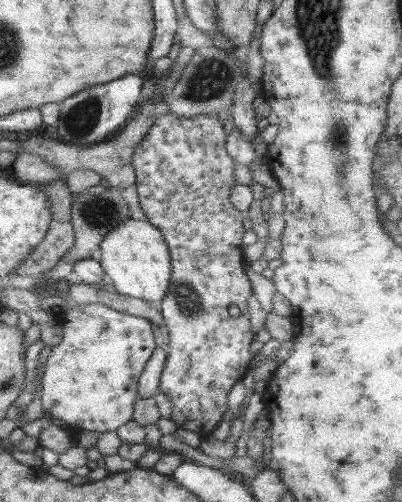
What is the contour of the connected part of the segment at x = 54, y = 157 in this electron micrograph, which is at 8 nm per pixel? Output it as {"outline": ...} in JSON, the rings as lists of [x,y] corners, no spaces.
{"outline":[[[152,101],[137,105],[137,109],[129,121],[123,124],[123,128],[106,142],[98,142],[88,146],[72,146],[60,141],[58,138],[56,138],[56,141],[50,141],[46,137],[28,139],[27,134],[20,136],[23,136],[26,147],[32,152],[23,150],[23,147],[22,152],[40,156],[40,158],[57,168],[62,177],[68,177],[70,173],[78,169],[90,169],[104,177],[112,188],[124,189],[135,184],[135,169],[131,161],[136,147],[144,139],[144,136],[148,134],[150,126],[152,126],[157,117],[153,112],[154,107],[155,104],[152,104]]]}

